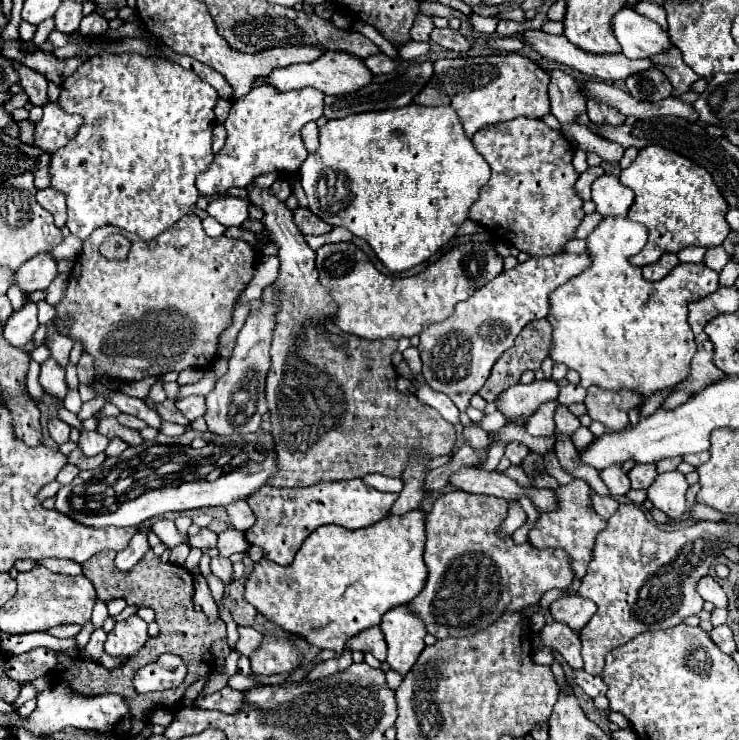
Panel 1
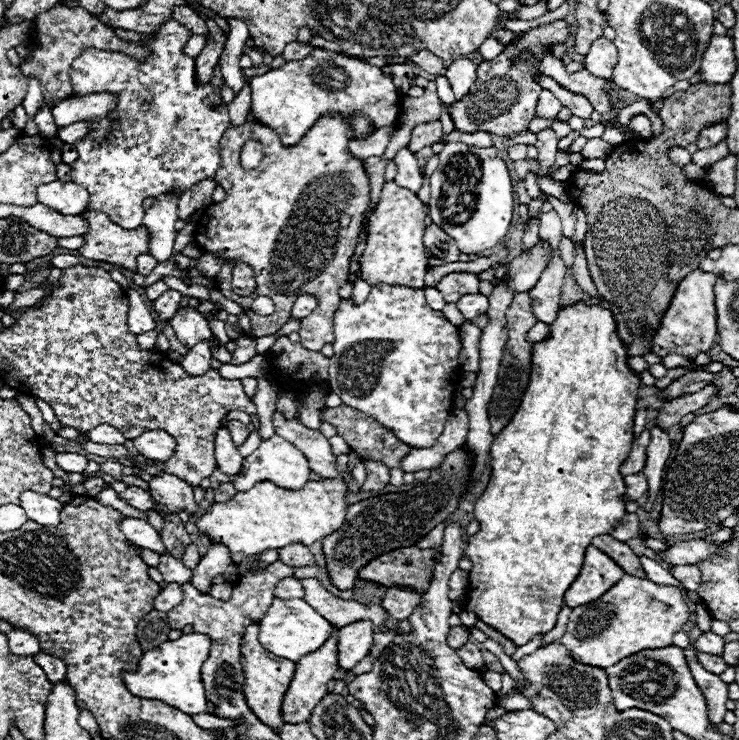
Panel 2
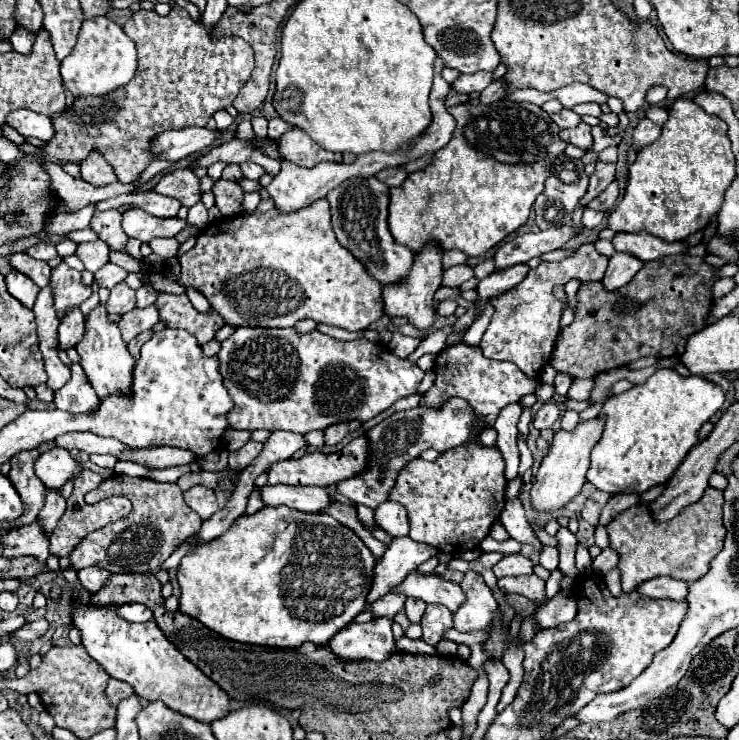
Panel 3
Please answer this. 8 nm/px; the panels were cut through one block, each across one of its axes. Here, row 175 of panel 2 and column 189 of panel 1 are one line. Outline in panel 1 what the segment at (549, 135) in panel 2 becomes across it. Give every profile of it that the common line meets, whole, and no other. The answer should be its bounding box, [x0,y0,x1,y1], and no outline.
[188,528,218,550]

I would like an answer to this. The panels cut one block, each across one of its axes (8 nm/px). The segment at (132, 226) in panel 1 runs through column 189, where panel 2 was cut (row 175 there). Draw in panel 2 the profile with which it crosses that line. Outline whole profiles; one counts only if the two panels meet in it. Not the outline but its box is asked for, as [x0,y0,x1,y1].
[70,20,230,230]

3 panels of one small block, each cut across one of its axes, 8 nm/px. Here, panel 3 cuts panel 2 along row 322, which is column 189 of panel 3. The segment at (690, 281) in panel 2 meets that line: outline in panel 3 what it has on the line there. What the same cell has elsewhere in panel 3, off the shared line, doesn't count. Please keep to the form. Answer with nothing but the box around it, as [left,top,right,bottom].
[70,600,230,722]

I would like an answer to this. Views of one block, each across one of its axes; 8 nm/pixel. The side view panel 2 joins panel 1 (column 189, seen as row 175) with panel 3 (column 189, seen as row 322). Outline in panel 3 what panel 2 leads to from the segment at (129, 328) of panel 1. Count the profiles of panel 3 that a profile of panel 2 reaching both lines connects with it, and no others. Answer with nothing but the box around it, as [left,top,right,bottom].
[156,200,384,344]

